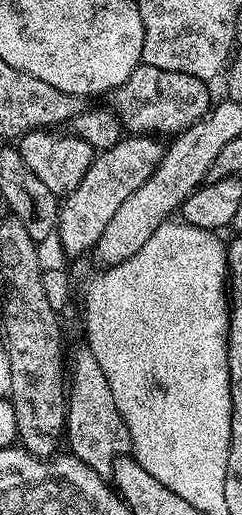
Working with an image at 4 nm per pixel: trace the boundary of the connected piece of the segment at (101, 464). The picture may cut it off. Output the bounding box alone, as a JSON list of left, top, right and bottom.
[65,344,131,475]

